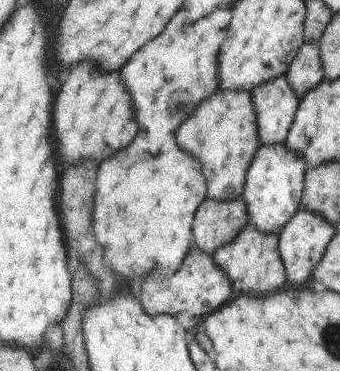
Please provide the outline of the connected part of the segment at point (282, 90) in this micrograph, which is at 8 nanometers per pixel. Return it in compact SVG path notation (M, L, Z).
M286 73L264 81L251 91L257 111L261 146L284 143L295 121L300 97L286 78Z

